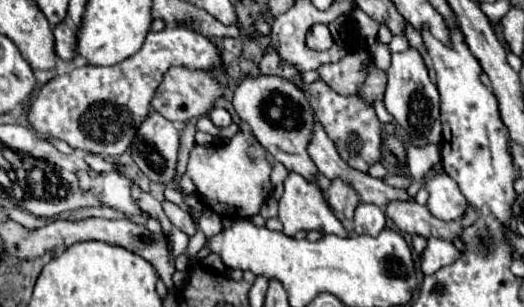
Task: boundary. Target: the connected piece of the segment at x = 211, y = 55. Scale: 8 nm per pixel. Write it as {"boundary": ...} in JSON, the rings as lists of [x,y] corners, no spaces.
{"boundary":[[[167,25],[159,33],[149,31],[143,47],[117,65],[85,65],[65,75],[55,75],[33,95],[27,123],[43,141],[59,139],[77,151],[117,157],[131,147],[139,125],[149,115],[151,99],[165,73],[179,65],[213,69],[215,65],[223,67],[223,61],[219,49],[201,33],[181,25]]]}

